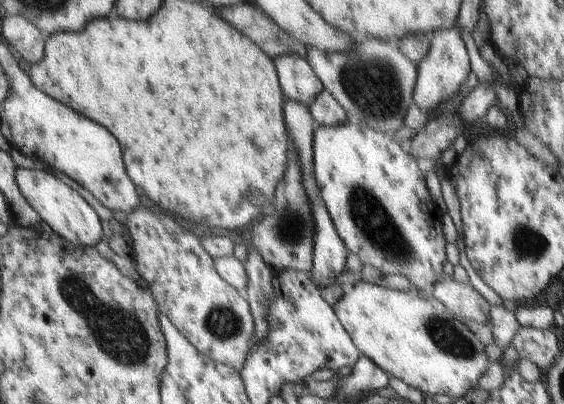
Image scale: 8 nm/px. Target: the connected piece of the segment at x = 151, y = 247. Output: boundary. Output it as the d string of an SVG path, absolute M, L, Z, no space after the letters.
M144 206L127 214L124 231L130 239L129 245L137 271L157 300L160 312L164 313L202 354L219 363L233 366L239 371L243 369L249 358L256 332L253 309L247 297L238 292L235 286L226 282L226 279L217 271L215 258L204 246L202 238L186 230L170 214L156 212L154 208L144 208Z

